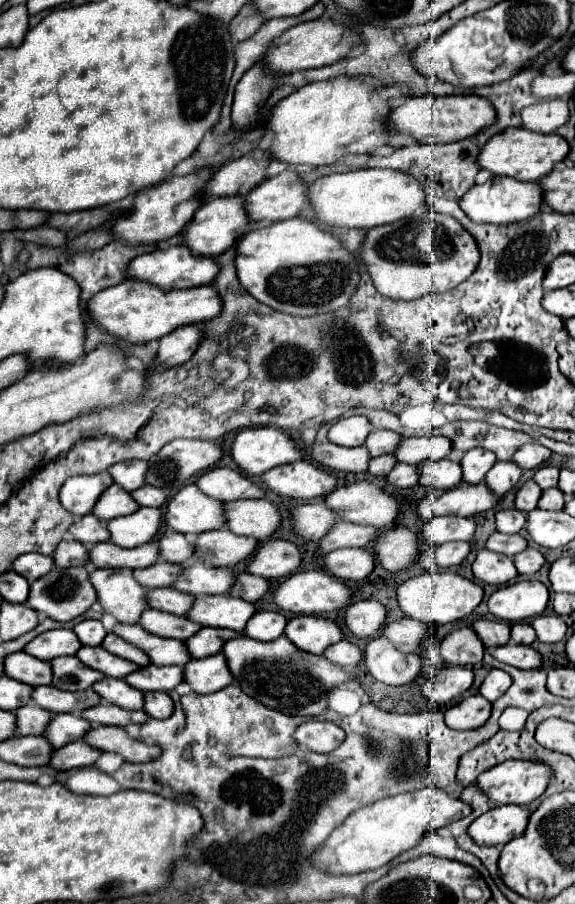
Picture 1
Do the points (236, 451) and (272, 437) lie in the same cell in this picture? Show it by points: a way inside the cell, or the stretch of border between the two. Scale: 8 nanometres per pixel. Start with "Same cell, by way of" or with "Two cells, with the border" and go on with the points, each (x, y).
Same cell, by way of (254, 447)

